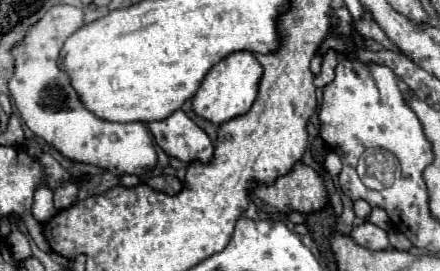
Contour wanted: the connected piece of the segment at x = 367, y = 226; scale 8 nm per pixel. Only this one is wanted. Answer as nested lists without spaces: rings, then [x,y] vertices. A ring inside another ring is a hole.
[[[365,221],[363,225],[359,227],[353,227],[351,231],[351,239],[361,245],[361,247],[367,247],[371,251],[381,251],[381,249],[387,249],[389,247],[389,239],[387,239],[387,233],[383,229],[379,229],[377,225]]]

